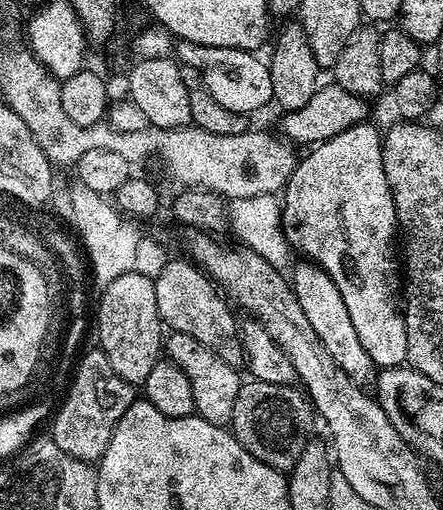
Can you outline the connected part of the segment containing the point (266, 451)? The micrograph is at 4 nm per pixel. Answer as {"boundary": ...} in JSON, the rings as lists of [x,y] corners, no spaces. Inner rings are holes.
{"boundary":[[[247,381],[240,386],[237,401],[233,401],[229,430],[248,453],[257,457],[257,461],[289,473],[293,465],[297,465],[301,449],[305,449],[308,439],[312,438],[311,422],[316,419],[310,399],[298,386]]]}

